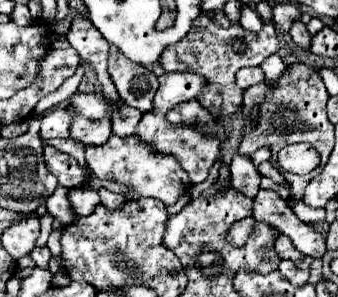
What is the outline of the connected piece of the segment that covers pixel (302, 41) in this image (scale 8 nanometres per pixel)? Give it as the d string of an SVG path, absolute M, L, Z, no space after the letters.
M294 22L294 26L290 28L290 36L292 36L294 44L300 46L302 50L308 50L308 48L310 48L312 36L310 36L310 32L306 30L306 26L304 26L302 22Z

